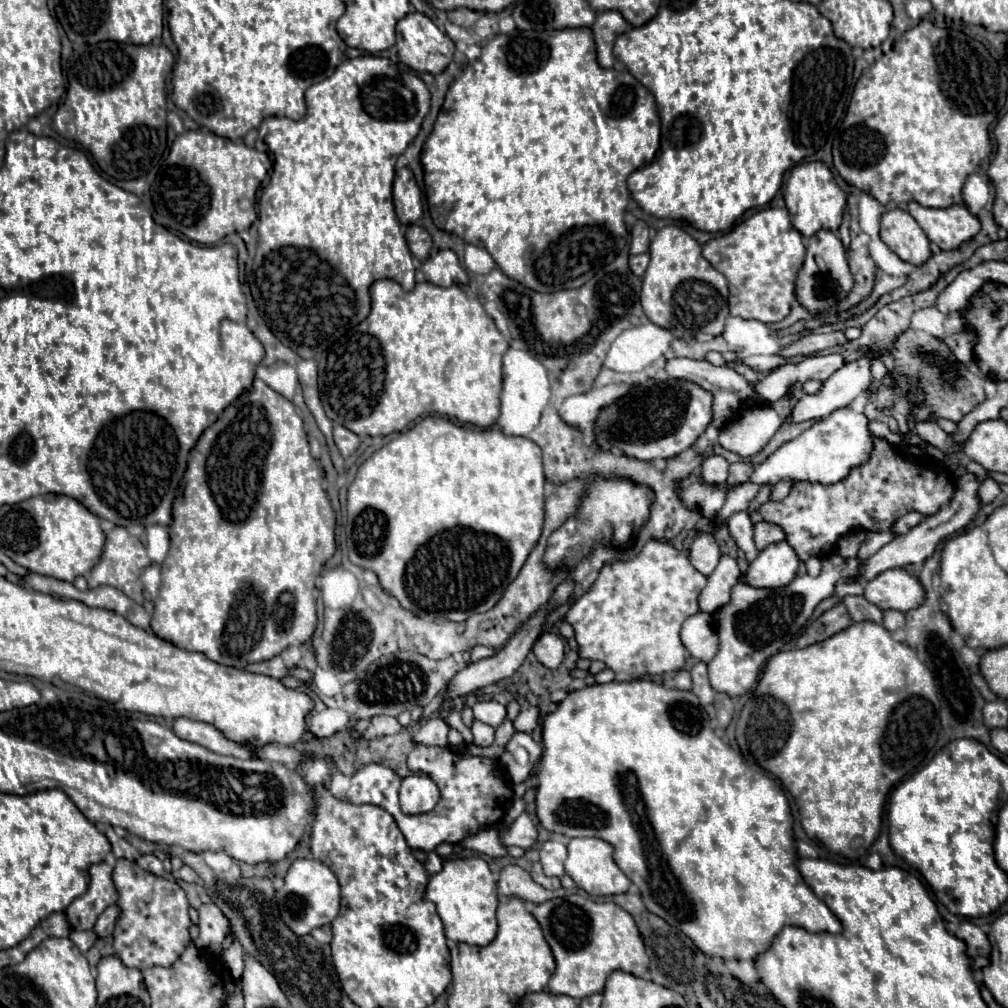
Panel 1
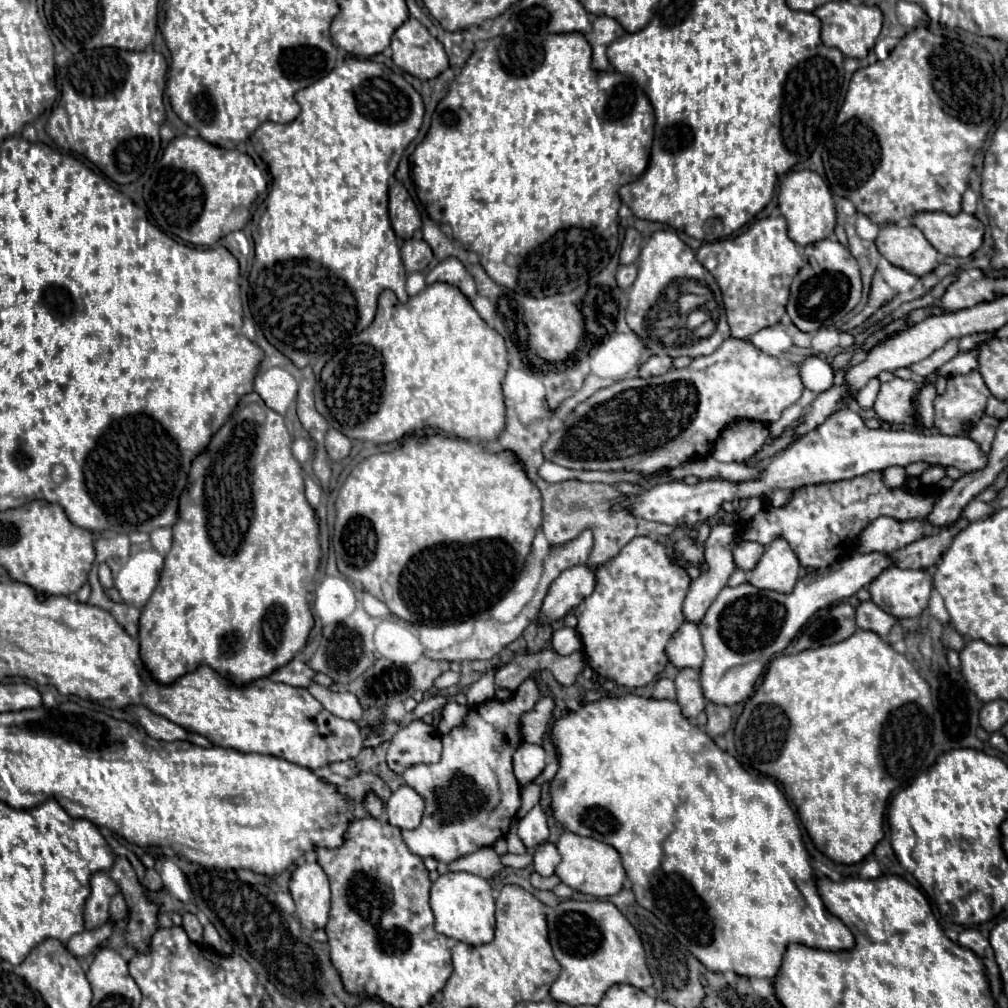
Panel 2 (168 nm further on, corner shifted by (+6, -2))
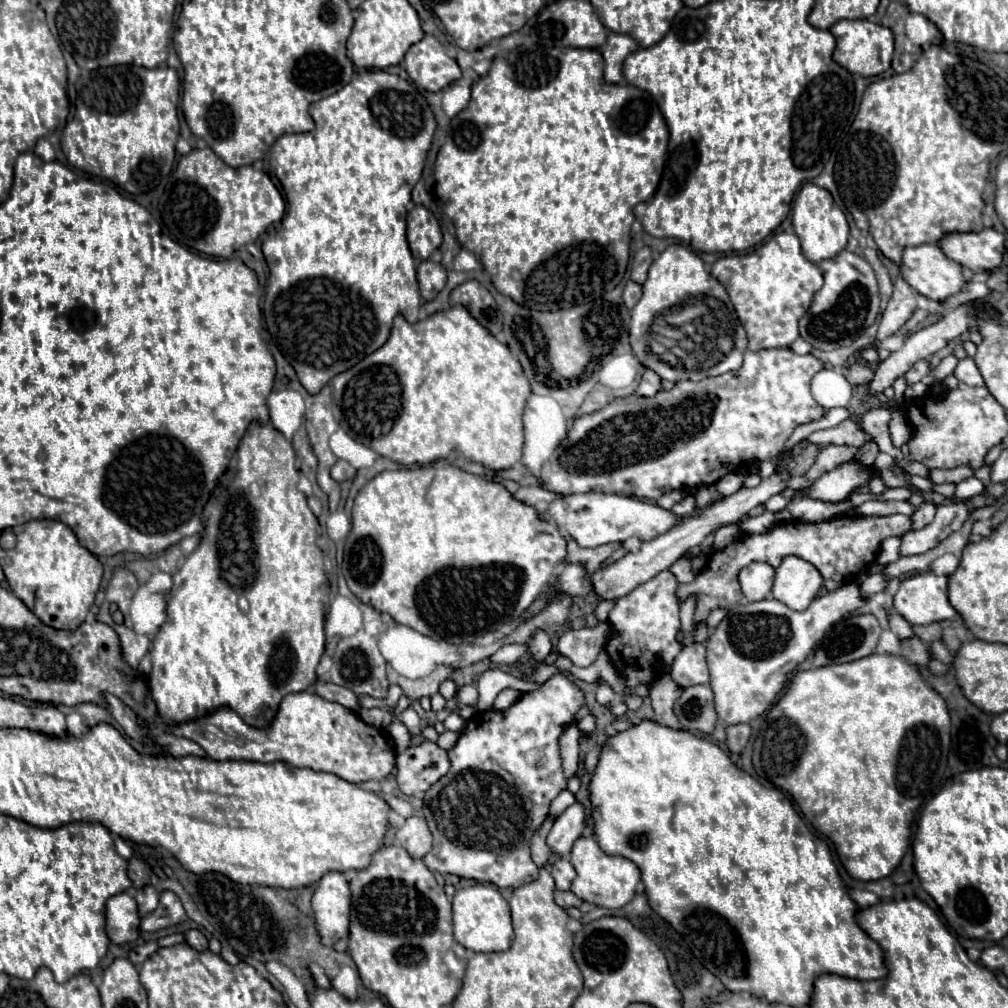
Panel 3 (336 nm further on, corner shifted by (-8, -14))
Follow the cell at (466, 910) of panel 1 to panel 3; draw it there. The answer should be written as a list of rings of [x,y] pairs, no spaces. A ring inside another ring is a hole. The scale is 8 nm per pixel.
[[[472,884],[460,888],[452,900],[452,914],[454,914],[454,938],[464,948],[472,952],[504,952],[510,948],[514,940],[510,908],[496,888],[486,884]]]

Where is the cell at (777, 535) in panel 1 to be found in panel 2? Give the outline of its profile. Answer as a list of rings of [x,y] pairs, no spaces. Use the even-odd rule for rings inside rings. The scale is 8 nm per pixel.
[[[742,542],[742,544],[736,544],[732,550],[734,564],[742,572],[750,572],[758,564],[762,554],[764,554],[764,546],[758,542]]]

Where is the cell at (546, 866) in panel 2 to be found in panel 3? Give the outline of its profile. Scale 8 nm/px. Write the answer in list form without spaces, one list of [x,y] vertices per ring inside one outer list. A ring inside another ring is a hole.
[[[558,858],[558,860],[552,864],[552,872],[550,872],[550,874],[552,874],[558,890],[570,890],[572,880],[576,878],[576,870],[572,868],[570,860],[566,860],[566,858]]]

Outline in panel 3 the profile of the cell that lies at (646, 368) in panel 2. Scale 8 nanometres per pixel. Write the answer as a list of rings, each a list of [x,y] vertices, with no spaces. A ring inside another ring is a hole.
[[[646,370],[644,376],[642,376],[642,382],[640,382],[638,390],[636,390],[636,394],[640,394],[640,396],[654,396],[660,388],[662,388],[660,376],[654,370]]]

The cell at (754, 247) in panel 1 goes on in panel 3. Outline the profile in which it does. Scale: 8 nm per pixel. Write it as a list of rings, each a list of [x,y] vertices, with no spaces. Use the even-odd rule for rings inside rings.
[[[778,232],[758,248],[746,254],[722,256],[712,264],[712,276],[726,288],[740,324],[748,334],[748,348],[762,350],[762,348],[788,348],[800,334],[798,334],[798,320],[806,314],[812,304],[812,296],[822,288],[822,272],[820,268],[806,260],[800,250],[798,236],[794,232]]]

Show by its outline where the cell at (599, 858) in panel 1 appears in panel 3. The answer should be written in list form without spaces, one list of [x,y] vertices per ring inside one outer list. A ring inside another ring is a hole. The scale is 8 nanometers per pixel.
[[[592,836],[578,838],[574,842],[570,862],[576,870],[576,878],[572,882],[572,892],[580,900],[592,902],[592,904],[602,906],[602,908],[622,908],[634,898],[636,886],[640,882],[638,866],[632,860],[624,858],[624,856],[604,854],[604,850],[600,850],[600,846],[596,844],[596,840]]]

